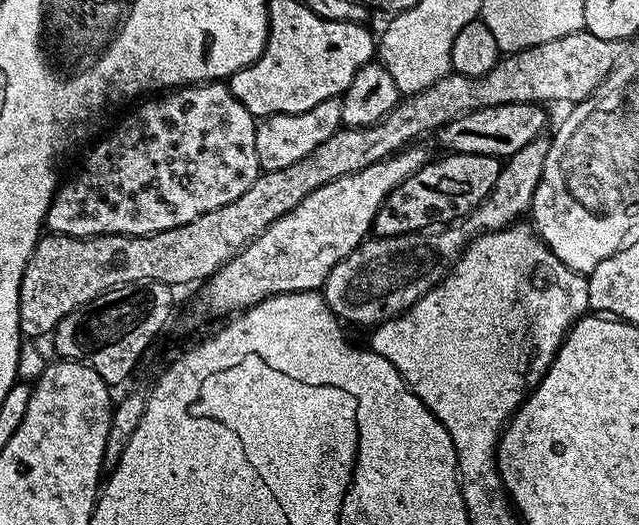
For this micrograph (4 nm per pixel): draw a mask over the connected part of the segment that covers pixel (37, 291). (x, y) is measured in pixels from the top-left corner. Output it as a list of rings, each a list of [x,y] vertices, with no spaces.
[[[580,30],[571,36],[559,36],[559,40],[547,40],[538,46],[529,46],[518,54],[506,54],[483,76],[463,76],[452,72],[444,74],[431,88],[423,92],[415,92],[402,97],[383,120],[379,120],[370,126],[346,126],[335,132],[328,140],[323,140],[319,148],[307,152],[303,160],[295,160],[288,168],[278,170],[266,170],[258,174],[255,184],[231,200],[231,204],[223,204],[223,208],[211,208],[211,212],[203,212],[203,216],[195,216],[187,224],[179,224],[179,228],[167,228],[163,232],[155,232],[147,236],[131,236],[130,234],[104,234],[94,238],[76,238],[75,236],[63,236],[52,232],[46,233],[37,239],[35,248],[27,260],[27,268],[23,268],[23,280],[19,284],[19,320],[21,321],[22,335],[37,340],[40,334],[52,335],[57,329],[59,320],[71,312],[75,312],[81,306],[86,306],[91,300],[95,300],[100,294],[106,294],[114,286],[126,286],[132,282],[161,282],[170,288],[185,286],[188,282],[200,283],[211,277],[227,260],[231,260],[251,240],[255,240],[279,216],[287,216],[295,204],[299,204],[315,188],[323,188],[323,184],[331,184],[339,176],[347,176],[351,172],[359,172],[371,164],[375,164],[384,158],[391,158],[398,150],[404,150],[406,146],[421,140],[421,137],[430,130],[436,132],[442,126],[446,126],[451,120],[455,120],[461,114],[470,114],[476,110],[482,110],[488,106],[499,104],[519,104],[520,102],[535,102],[538,104],[550,104],[549,102],[569,102],[576,104],[582,102],[587,96],[607,80],[607,76],[622,61],[622,43],[615,40],[603,40],[595,36],[590,30]]]

